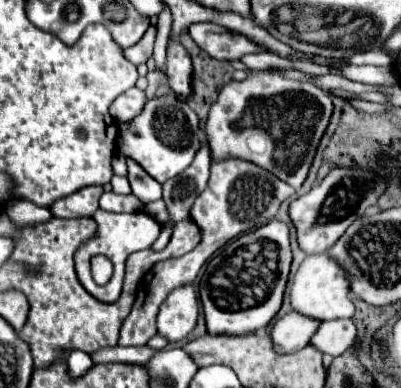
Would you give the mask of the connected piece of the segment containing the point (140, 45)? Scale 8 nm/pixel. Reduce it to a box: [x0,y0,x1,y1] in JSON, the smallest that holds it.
[124,27,156,65]

